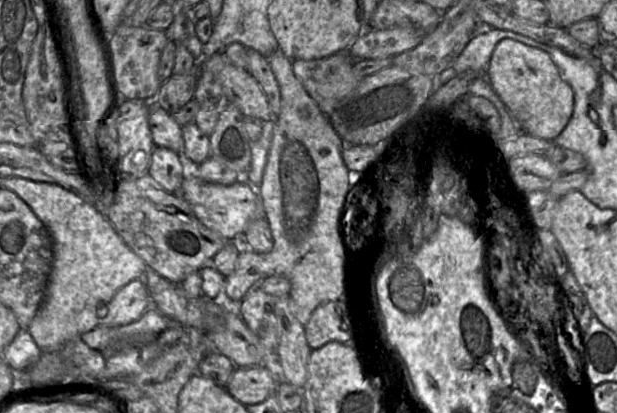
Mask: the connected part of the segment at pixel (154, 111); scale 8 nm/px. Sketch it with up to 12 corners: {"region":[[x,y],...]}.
{"region":[[149,105],[155,146],[183,154],[182,127],[173,115]]}

